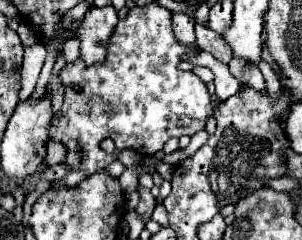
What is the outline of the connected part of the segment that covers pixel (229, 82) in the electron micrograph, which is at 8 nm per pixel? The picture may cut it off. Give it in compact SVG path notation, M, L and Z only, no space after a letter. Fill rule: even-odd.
M200 51L198 55L184 55L182 60L190 62L192 65L208 67L212 70L215 94L221 101L232 97L241 89L241 84L239 85L239 81L231 74L228 65L216 61L208 52ZM198 59L202 59L202 61L198 61Z

